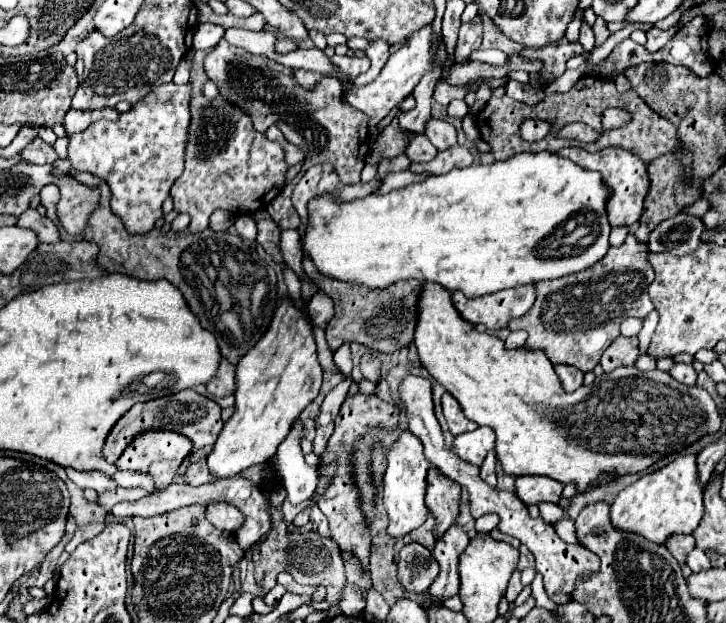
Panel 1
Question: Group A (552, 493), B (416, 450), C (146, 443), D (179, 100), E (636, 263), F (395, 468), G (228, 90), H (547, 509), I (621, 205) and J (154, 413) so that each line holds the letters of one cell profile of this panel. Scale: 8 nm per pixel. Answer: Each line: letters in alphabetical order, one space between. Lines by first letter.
A
B F
C
D
E
G
H
I
J

